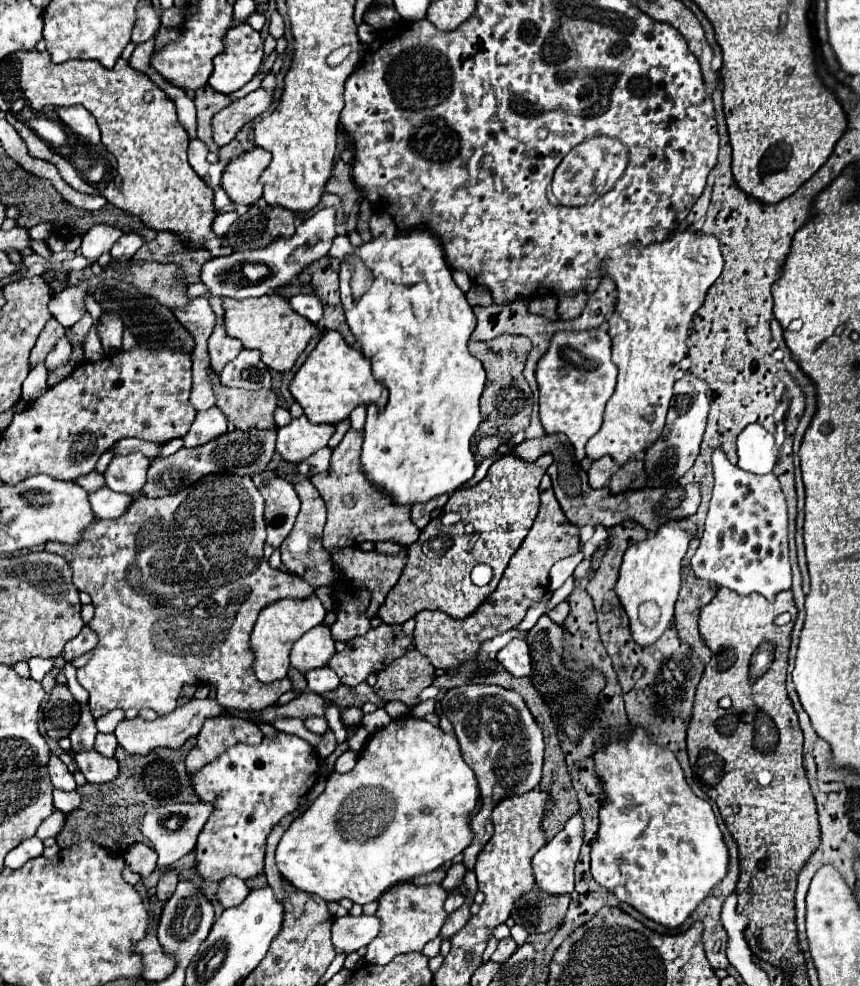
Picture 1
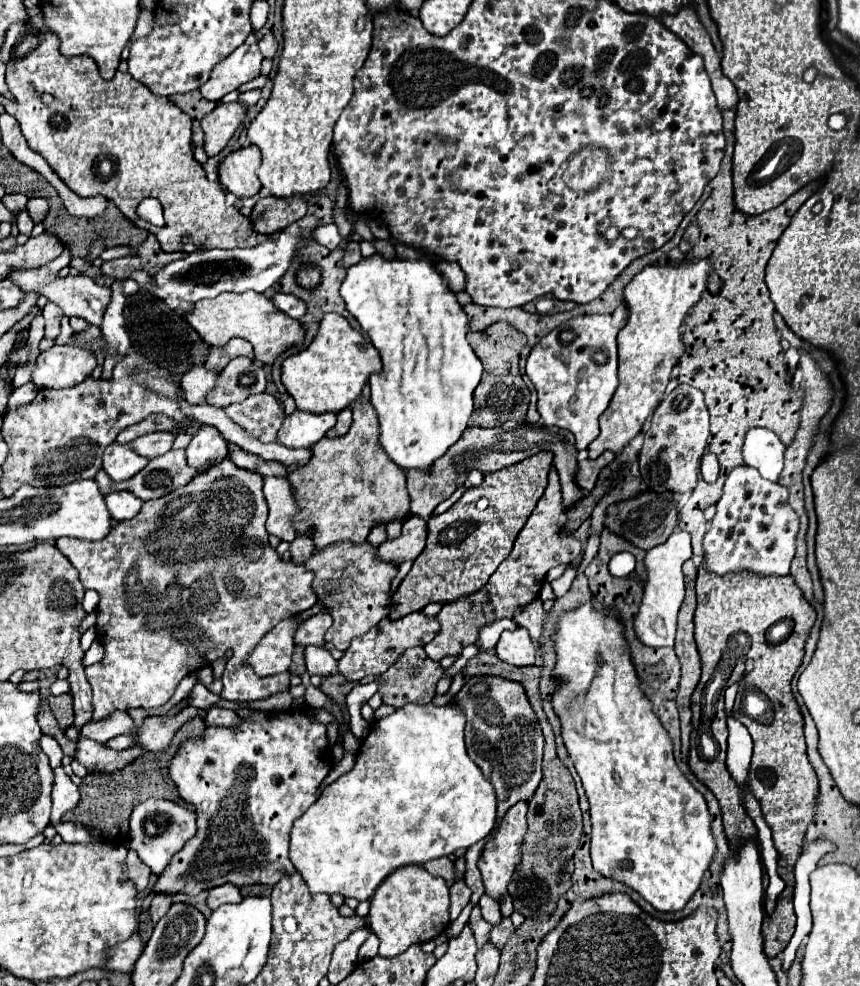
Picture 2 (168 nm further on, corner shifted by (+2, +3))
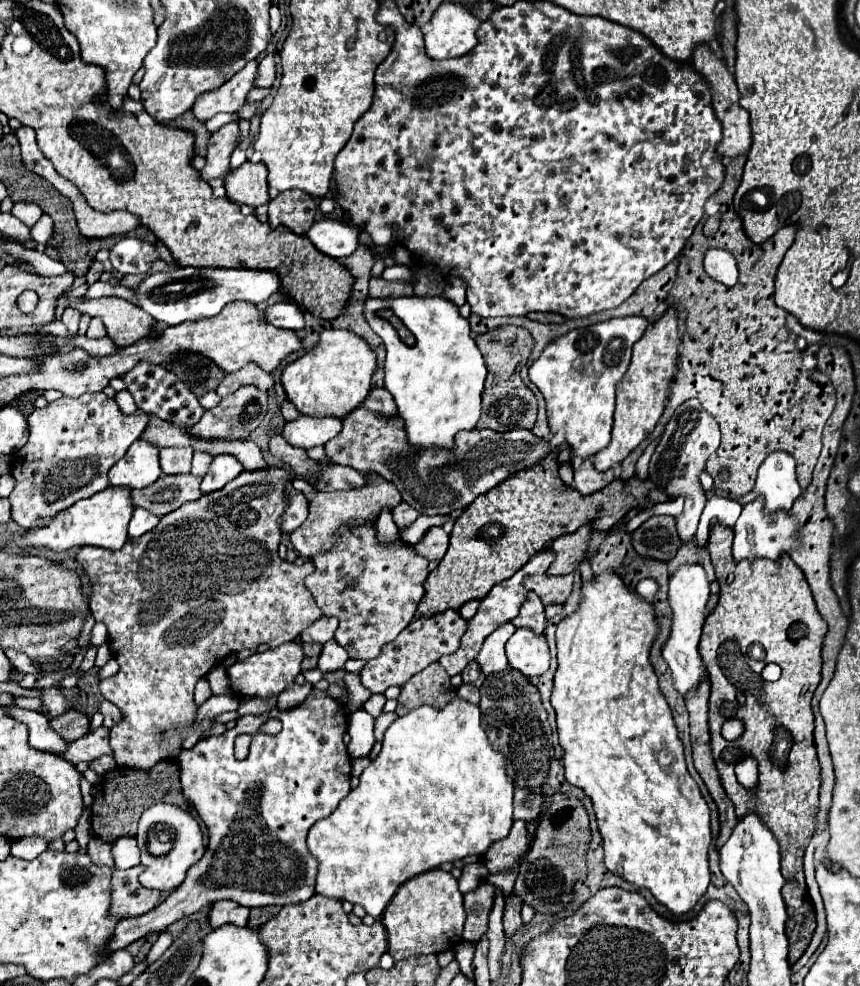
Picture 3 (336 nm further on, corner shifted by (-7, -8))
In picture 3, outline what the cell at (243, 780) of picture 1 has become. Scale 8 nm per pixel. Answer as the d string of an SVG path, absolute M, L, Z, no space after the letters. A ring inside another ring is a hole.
M314 689L306 701L294 709L270 709L260 715L244 715L238 719L236 727L226 731L224 735L212 735L202 739L194 749L182 749L178 755L180 779L184 795L194 803L202 821L208 827L208 847L204 857L188 869L184 883L172 891L158 907L148 911L146 915L122 919L118 921L112 939L106 947L108 953L126 949L130 943L146 937L148 933L160 933L176 919L188 917L200 911L214 901L230 899L244 907L266 907L266 905L298 905L308 901L316 893L316 873L318 861L310 853L306 845L306 835L310 827L328 817L338 803L350 793L350 765L352 759L342 741L348 727L348 711L346 707L330 697L326 691ZM278 717L282 721L282 731L278 735L264 735L260 727L270 719ZM240 733L248 733L252 737L250 753L246 759L238 761L234 757L234 739Z

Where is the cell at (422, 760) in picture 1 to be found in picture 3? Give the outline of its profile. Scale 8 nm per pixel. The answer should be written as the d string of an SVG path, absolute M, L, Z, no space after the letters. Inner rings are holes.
M454 697L450 703L446 703L440 709L434 705L422 705L414 711L410 711L408 715L398 717L388 727L388 731L384 735L380 755L360 775L360 785L356 789L352 789L344 797L344 801L340 801L338 809L332 815L314 823L310 833L308 833L308 847L320 863L320 871L318 871L318 879L316 879L316 893L320 893L324 897L334 897L334 899L348 899L354 905L358 903L366 909L366 913L370 913L372 917L378 919L384 913L384 909L388 907L390 899L396 895L398 887L402 883L406 883L408 879L412 879L420 873L426 873L430 869L436 869L442 863L464 859L466 855L484 855L494 841L504 839L508 835L512 823L514 823L514 819L512 819L512 791L514 791L514 781L506 775L506 757L500 751L496 751L492 747L492 743L488 741L488 735L480 723L478 705L472 705L466 699Z

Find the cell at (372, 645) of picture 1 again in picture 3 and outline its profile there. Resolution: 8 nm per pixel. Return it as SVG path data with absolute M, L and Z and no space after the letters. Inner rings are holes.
M444 611L434 613L430 617L414 619L398 637L396 641L384 645L382 655L368 661L366 667L360 671L362 685L372 693L384 693L392 685L404 685L412 675L428 667L430 663L438 661L442 655L450 655L460 647L460 639L466 633L468 621L460 617L458 611Z

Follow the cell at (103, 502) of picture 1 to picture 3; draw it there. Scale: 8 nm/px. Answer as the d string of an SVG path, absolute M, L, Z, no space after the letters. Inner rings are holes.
M136 507L136 509L134 509L134 515L132 515L132 519L130 519L128 533L130 533L132 539L142 537L142 535L148 533L150 529L154 529L154 527L158 525L158 521L160 521L158 515L154 515L154 513L146 511L146 509L138 509L138 507Z

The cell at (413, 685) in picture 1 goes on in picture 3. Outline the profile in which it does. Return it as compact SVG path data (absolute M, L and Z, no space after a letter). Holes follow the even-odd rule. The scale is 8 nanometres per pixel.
M432 663L424 671L416 673L402 687L402 693L398 697L396 713L406 715L420 705L442 707L452 697L456 697L456 689L452 687L450 677L446 675L446 671L438 663Z

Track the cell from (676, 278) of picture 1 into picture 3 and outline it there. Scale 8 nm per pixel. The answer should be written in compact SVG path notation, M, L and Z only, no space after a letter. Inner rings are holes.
M664 313L660 321L656 321L650 331L644 333L644 337L634 345L632 361L626 371L626 375L620 379L616 387L616 411L614 411L614 429L612 429L612 441L606 449L598 451L592 461L598 471L606 471L612 465L620 463L626 455L630 455L656 427L660 415L664 413L666 399L668 399L668 385L674 375L674 367L678 365L678 315L676 313Z

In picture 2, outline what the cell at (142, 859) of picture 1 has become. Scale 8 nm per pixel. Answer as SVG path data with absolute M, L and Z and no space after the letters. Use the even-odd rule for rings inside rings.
M129 850L129 854L127 854L127 878L135 882L137 890L143 890L147 886L149 876L151 876L151 870L147 868L147 864L143 864L139 860L139 856L133 850Z

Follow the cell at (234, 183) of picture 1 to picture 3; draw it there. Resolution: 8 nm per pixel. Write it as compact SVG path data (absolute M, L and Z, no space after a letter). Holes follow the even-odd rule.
M246 161L238 169L230 169L226 175L226 195L230 201L238 205L258 207L270 201L268 183L266 183L268 169L264 163Z

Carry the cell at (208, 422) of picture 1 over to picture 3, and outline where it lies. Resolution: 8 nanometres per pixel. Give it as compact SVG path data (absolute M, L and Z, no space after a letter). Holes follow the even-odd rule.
M230 455L214 457L208 475L202 479L202 493L220 491L226 483L236 479L242 471L244 471L244 467L236 457L230 457Z

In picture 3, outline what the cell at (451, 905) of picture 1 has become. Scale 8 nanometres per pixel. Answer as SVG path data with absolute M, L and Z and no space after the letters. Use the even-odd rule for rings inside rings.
M482 883L474 891L464 895L464 909L466 909L466 925L464 925L464 941L478 943L480 937L488 929L488 915L492 911L494 895L498 887L492 883Z

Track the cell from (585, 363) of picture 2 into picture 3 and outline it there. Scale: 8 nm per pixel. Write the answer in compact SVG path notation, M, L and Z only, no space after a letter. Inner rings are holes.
M630 315L574 329L548 343L542 355L530 365L530 381L546 399L550 431L558 433L562 429L572 453L580 459L596 455L610 443L616 383L624 377L632 347L644 335L646 327L646 317Z

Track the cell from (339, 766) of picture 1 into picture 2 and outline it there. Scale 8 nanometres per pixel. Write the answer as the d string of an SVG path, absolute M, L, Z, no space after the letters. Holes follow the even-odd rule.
M345 752L343 758L341 758L341 760L333 766L333 770L329 772L329 776L325 778L325 782L322 782L320 789L323 790L331 784L331 782L335 782L339 776L343 776L345 772L349 772L353 766L355 766L355 752Z

